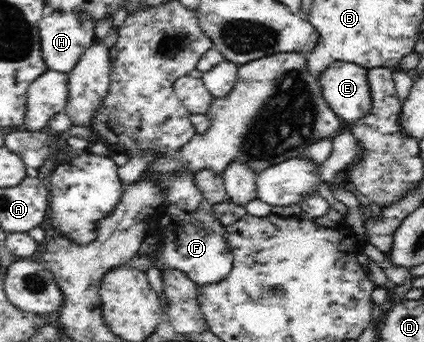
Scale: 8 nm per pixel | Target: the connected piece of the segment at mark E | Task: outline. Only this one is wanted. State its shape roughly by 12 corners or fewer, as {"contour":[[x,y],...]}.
{"contour":[[336,61],[317,76],[327,104],[351,124],[369,114],[363,66]]}

